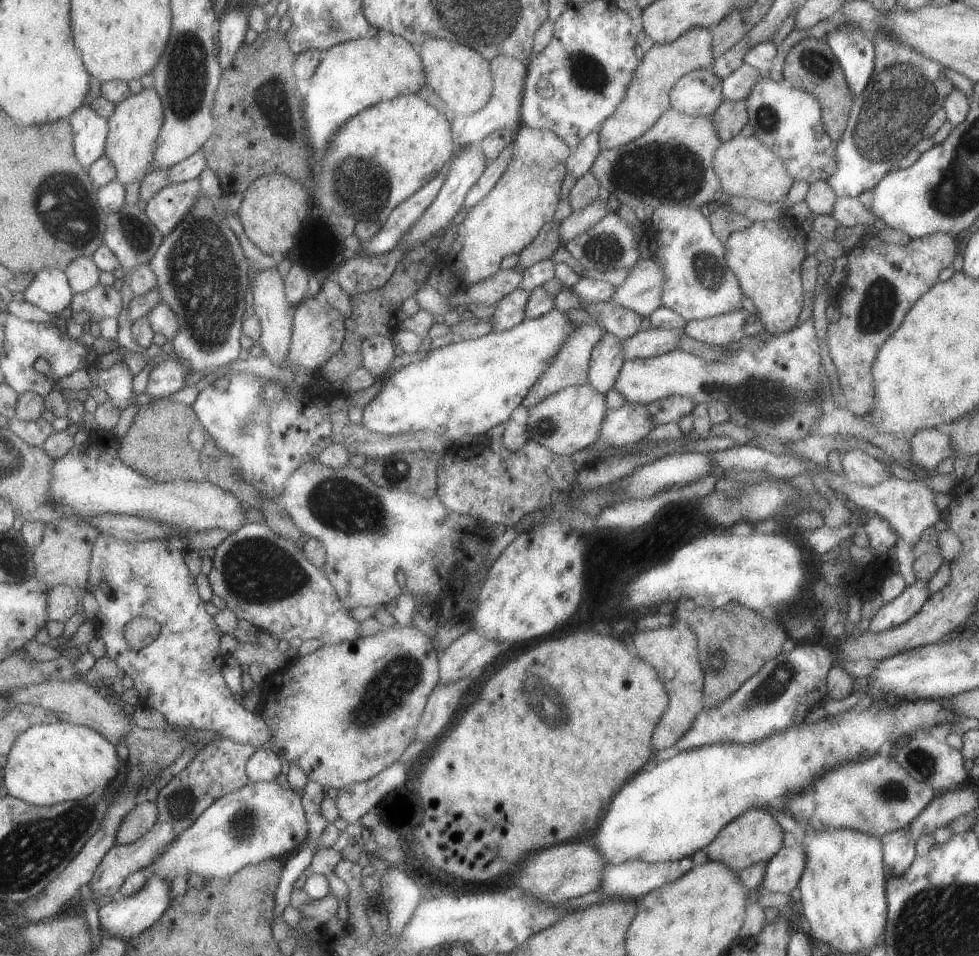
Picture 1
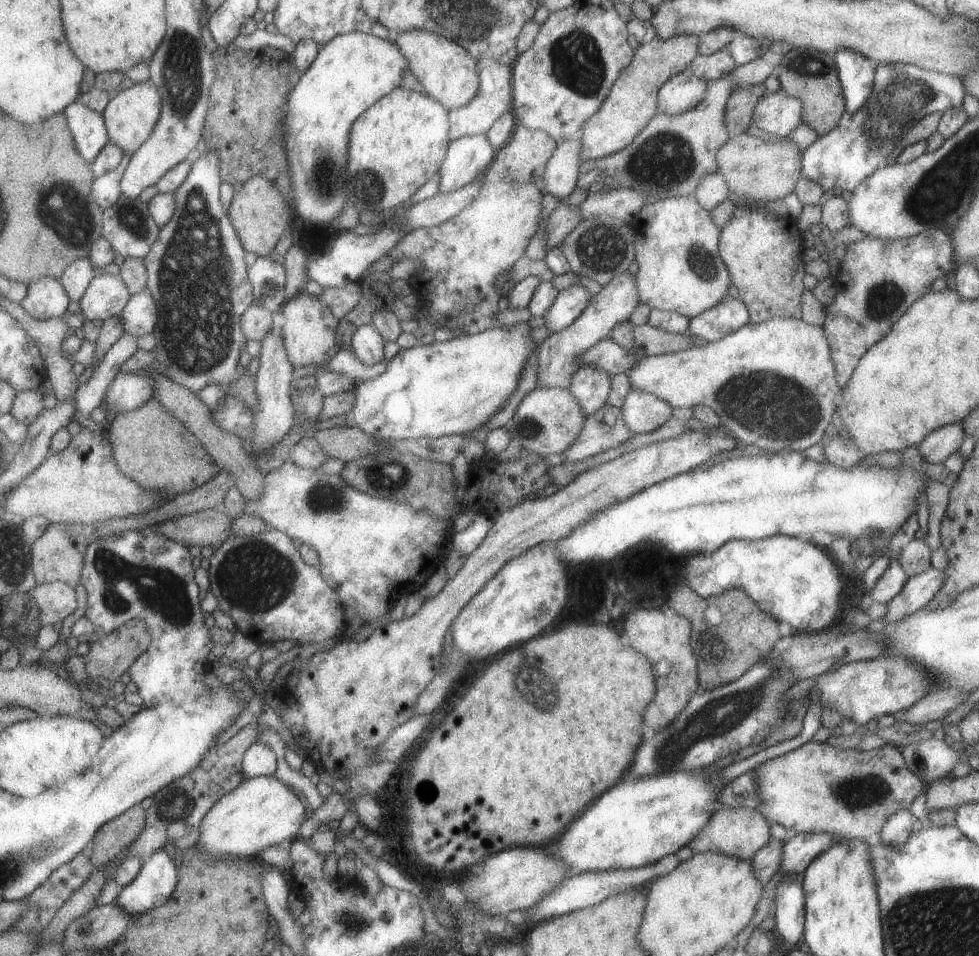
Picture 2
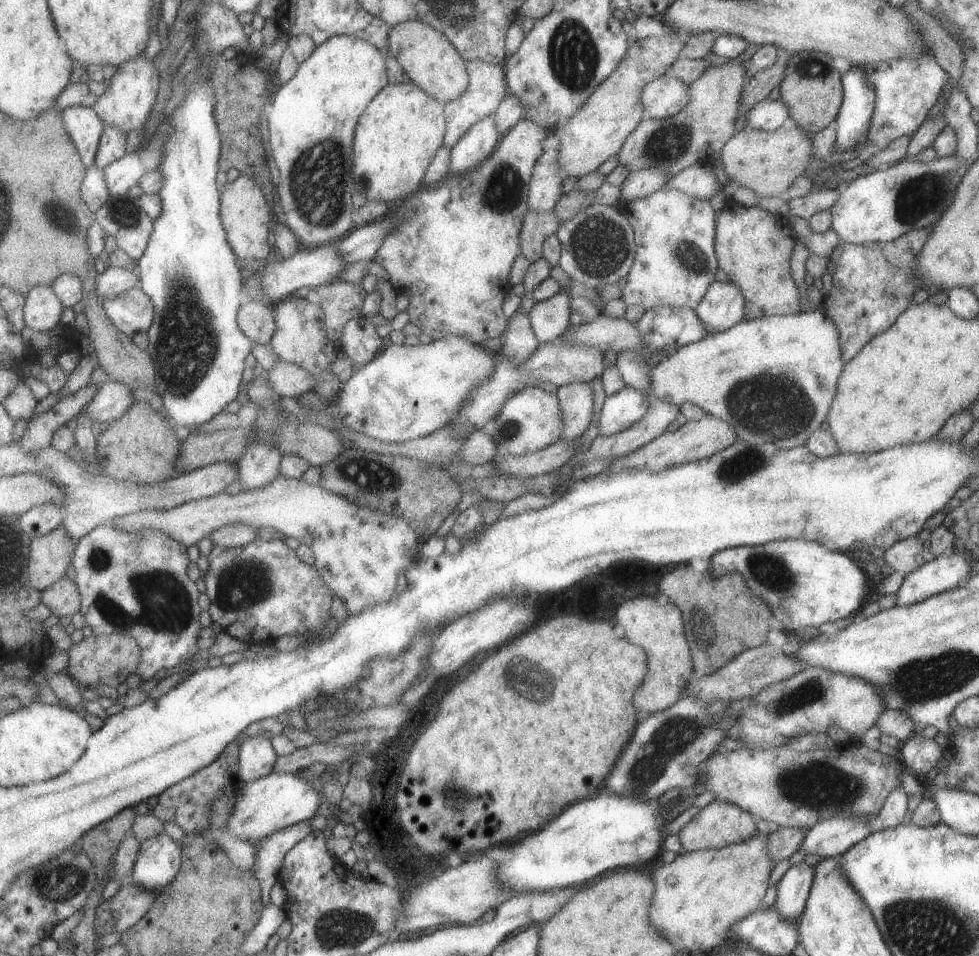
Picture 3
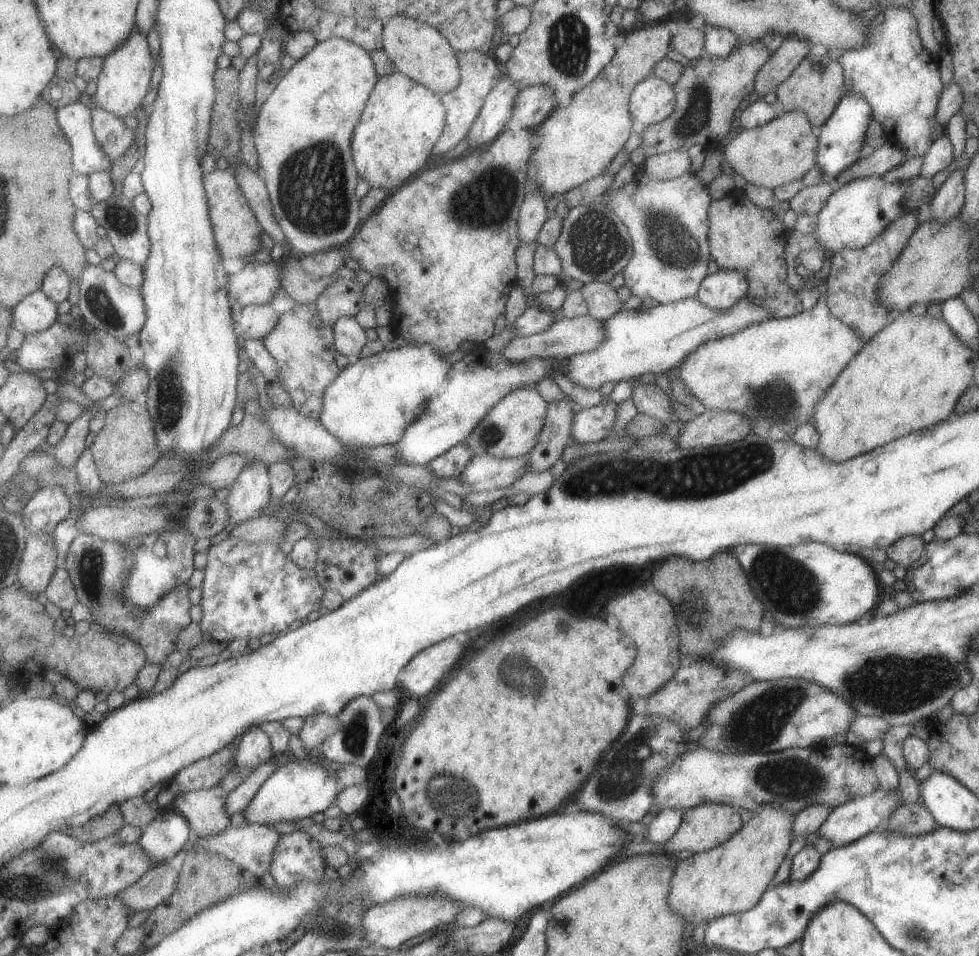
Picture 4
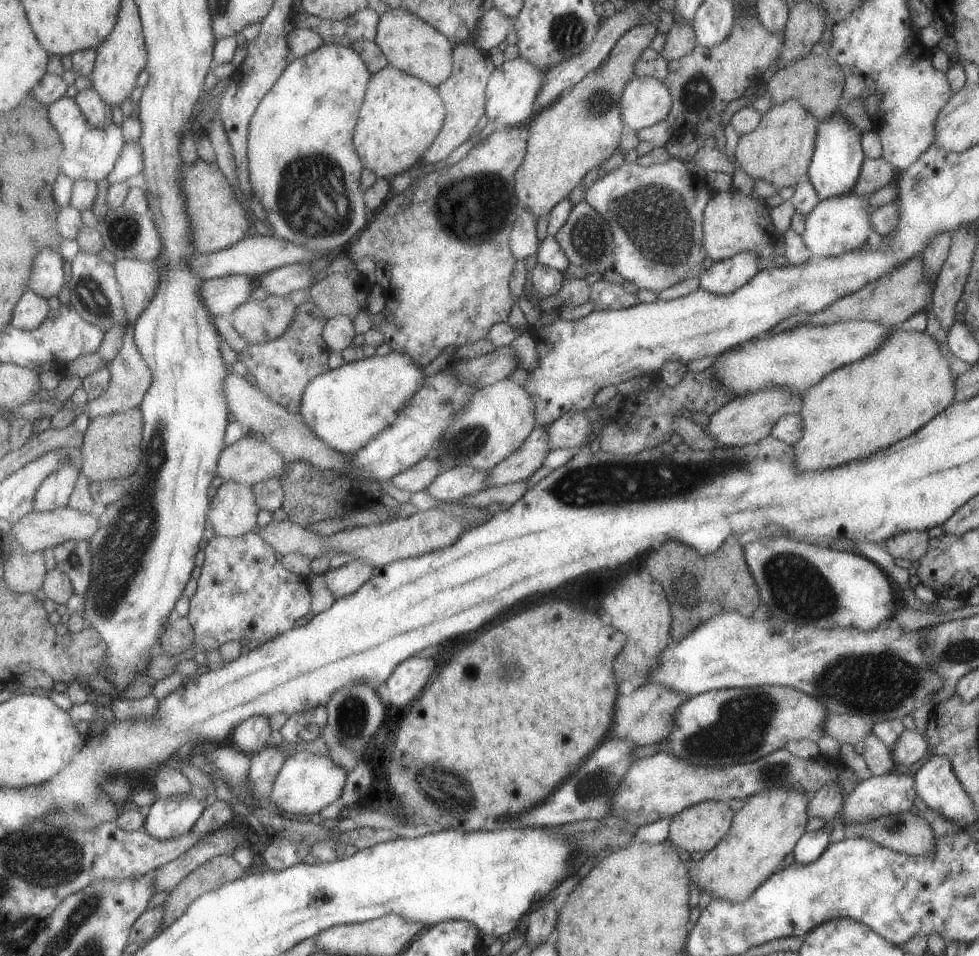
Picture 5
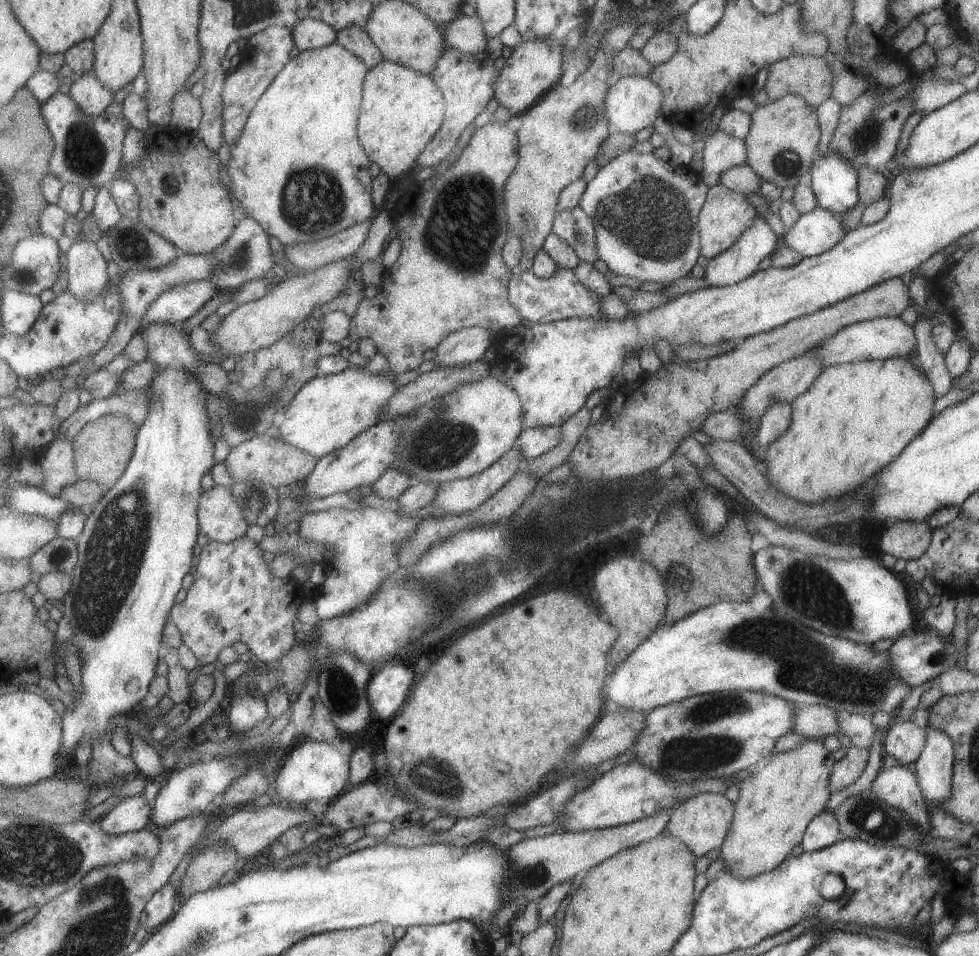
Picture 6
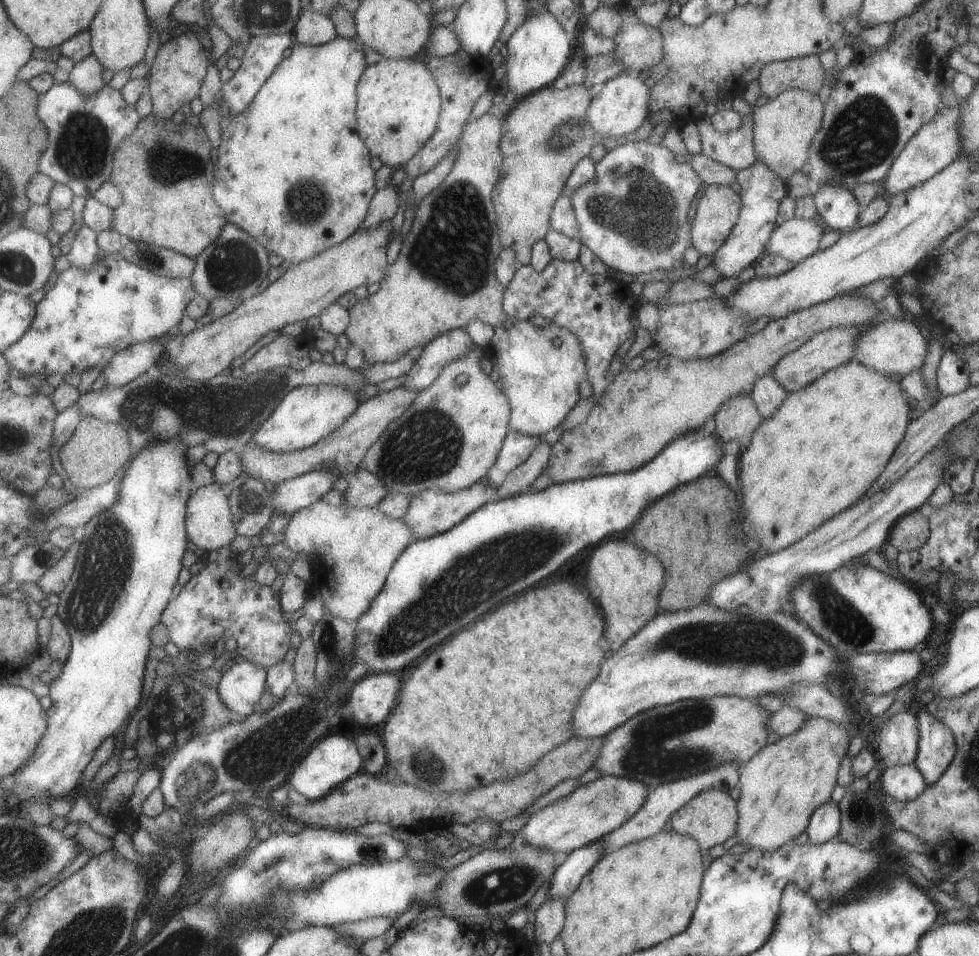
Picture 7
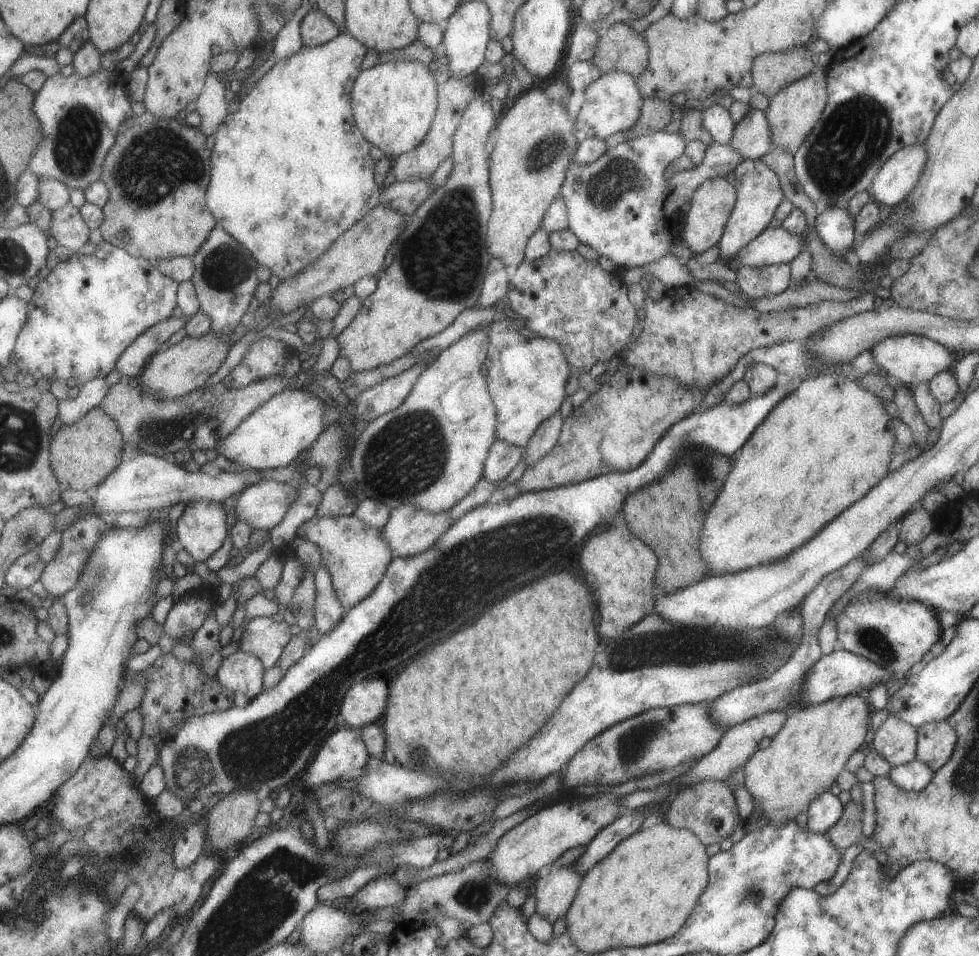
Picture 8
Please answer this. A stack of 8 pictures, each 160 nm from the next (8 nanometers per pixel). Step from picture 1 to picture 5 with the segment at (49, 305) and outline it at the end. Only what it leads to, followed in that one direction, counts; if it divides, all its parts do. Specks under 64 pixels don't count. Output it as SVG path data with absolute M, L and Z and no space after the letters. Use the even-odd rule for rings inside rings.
M26 289L19 296L17 304L13 306L9 325L15 329L34 330L45 320L48 310L48 304L45 298Z

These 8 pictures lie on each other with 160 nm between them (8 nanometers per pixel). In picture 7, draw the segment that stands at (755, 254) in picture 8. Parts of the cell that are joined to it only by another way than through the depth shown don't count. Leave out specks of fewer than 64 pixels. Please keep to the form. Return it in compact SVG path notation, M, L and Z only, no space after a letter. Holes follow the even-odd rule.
M818 218L784 220L769 234L765 244L765 253L779 256L793 264L812 256L819 250L819 238L824 232L824 225Z

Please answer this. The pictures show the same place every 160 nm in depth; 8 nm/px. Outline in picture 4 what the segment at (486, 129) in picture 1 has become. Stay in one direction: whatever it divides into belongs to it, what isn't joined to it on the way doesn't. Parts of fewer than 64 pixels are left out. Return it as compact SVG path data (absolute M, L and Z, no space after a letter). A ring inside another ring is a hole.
M457 52L455 58L459 66L459 84L450 92L445 92L439 96L445 108L446 116L443 131L431 150L430 156L435 156L435 158L449 152L466 138L469 134L469 128L473 126L475 118L479 115L479 110L481 110L489 90L495 86L495 82L503 73L502 68L491 53Z

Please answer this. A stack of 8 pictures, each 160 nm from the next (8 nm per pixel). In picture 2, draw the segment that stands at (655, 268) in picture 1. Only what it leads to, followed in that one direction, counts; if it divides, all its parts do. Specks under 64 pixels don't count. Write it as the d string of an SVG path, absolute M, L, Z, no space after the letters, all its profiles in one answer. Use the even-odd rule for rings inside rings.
M627 271L616 274L598 294L592 296L588 307L571 324L557 333L549 335L536 350L536 388L559 387L567 389L572 376L578 369L578 357L591 345L610 336L614 324L627 321L635 306L641 303L634 276Z

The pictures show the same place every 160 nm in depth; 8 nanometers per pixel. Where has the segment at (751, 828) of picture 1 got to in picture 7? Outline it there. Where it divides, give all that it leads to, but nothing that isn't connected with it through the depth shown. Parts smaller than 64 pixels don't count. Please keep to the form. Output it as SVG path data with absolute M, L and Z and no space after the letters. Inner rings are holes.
M705 790L693 796L686 804L675 810L667 827L682 836L691 836L698 843L701 851L705 852L733 837L737 820L736 802L727 793L719 790Z

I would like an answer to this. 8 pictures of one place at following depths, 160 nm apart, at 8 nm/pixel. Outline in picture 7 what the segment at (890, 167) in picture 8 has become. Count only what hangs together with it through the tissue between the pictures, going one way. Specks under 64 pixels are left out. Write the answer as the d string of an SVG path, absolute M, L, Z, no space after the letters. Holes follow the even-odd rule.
M957 104L951 108L943 107L939 114L933 116L933 120L923 124L911 139L907 140L903 150L893 160L885 178L885 192L891 196L926 182L954 162L959 157L959 152L961 152L961 142L959 142L959 105Z

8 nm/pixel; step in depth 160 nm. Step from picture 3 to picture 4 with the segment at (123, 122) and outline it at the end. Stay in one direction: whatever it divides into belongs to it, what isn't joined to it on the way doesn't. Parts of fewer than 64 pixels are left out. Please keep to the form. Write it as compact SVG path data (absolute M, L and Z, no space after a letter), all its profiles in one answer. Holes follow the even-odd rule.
M133 24L133 28L127 34L125 42L103 58L103 66L101 66L101 72L99 72L96 79L97 88L95 88L95 94L92 96L83 94L80 102L88 105L90 101L91 104L115 114L119 119L133 115L135 110L141 108L141 100L143 100L147 89L150 88L149 82L151 82L153 69L153 58L151 58L151 52L149 52L147 34L143 34Z

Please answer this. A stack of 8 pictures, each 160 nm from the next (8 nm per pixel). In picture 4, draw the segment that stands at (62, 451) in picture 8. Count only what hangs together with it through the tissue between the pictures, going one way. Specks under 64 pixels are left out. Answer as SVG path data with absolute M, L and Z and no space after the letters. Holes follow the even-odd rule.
M143 399L125 402L107 412L103 412L103 426L95 434L89 450L99 479L104 484L120 484L143 475L160 458L153 434L153 422L147 414Z

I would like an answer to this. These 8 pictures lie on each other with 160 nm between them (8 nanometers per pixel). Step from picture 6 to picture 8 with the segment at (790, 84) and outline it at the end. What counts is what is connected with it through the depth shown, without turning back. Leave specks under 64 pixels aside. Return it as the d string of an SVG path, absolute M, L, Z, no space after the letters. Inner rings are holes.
M805 47L782 53L761 53L751 65L752 84L770 99L782 88L806 77L815 65L813 53Z

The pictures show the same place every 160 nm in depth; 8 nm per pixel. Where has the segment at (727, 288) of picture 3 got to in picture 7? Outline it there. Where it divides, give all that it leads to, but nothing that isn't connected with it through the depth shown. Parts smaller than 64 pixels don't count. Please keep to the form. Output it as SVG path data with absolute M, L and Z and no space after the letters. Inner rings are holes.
M756 161L752 166L737 171L735 180L741 188L739 193L741 207L737 222L729 230L723 244L712 255L712 266L721 275L721 279L735 279L741 270L752 266L765 254L769 234L777 226L779 204L787 197L784 182L763 162Z

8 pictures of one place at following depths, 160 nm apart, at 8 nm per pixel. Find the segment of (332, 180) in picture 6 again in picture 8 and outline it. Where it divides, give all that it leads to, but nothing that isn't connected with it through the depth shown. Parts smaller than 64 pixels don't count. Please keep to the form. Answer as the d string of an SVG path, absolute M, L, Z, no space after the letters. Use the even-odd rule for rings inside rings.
M339 33L335 38L320 44L319 46L308 47L301 45L299 50L296 50L291 56L276 61L273 66L266 71L256 83L246 92L245 96L240 100L237 111L235 113L227 114L224 121L217 127L214 134L214 146L212 147L210 154L210 177L205 193L205 206L209 213L213 215L216 220L216 226L221 227L227 234L230 234L241 246L244 246L252 255L253 258L259 263L269 268L271 274L275 274L279 279L286 279L299 271L306 269L312 262L315 262L319 255L322 255L328 246L331 246L332 242L335 242L336 238L339 238L348 228L351 228L359 219L362 219L375 205L380 203L380 186L374 181L374 160L369 155L370 144L363 138L363 135L359 132L359 129L355 126L354 116L352 115L351 104L351 89L354 83L355 77L358 75L358 65L366 52L366 47L359 44L358 40L355 40L349 33Z

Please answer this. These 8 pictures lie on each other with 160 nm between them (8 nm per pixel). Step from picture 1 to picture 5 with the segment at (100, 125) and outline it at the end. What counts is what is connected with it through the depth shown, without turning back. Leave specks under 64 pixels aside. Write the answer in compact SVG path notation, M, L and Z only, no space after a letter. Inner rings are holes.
M63 95L47 106L48 119L60 136L62 154L60 156L60 172L72 181L85 179L97 183L112 171L119 156L122 145L121 129L111 124L104 129L93 128L85 120L74 99Z

